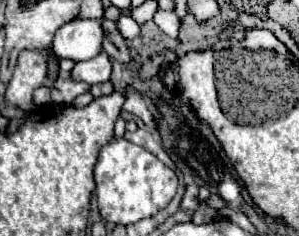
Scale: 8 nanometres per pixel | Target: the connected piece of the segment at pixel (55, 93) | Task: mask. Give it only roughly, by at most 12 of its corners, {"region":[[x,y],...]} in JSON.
{"region":[[61,73],[53,83],[53,103],[71,103],[89,89]]}

